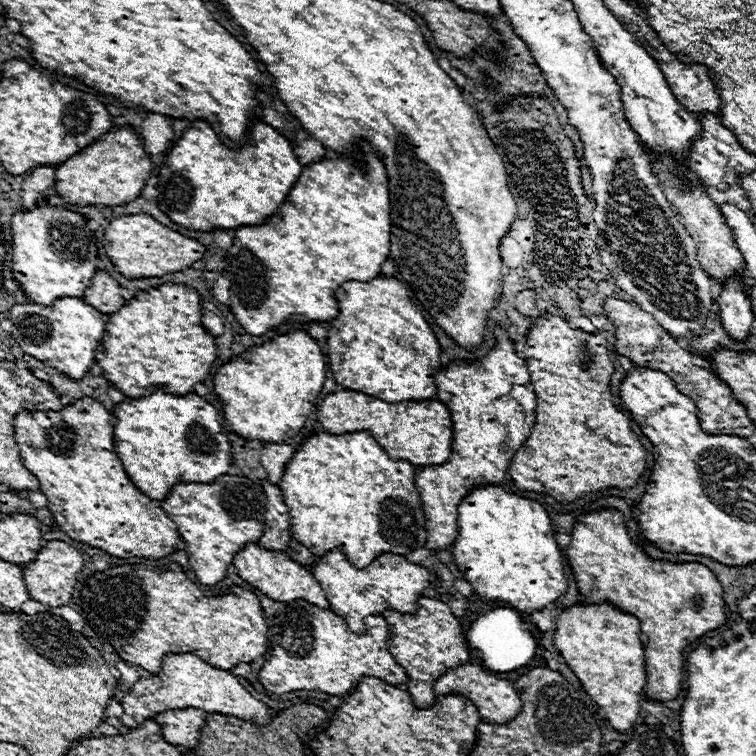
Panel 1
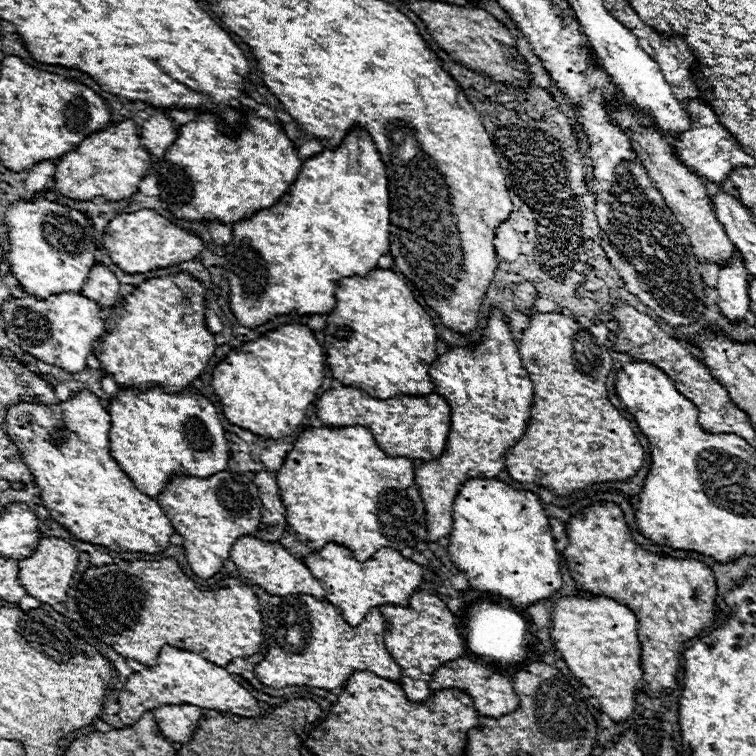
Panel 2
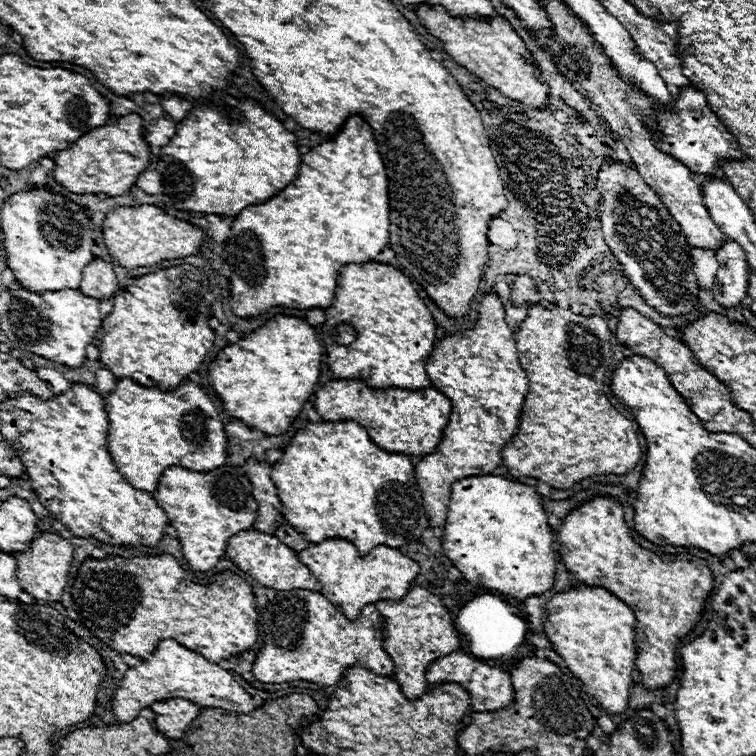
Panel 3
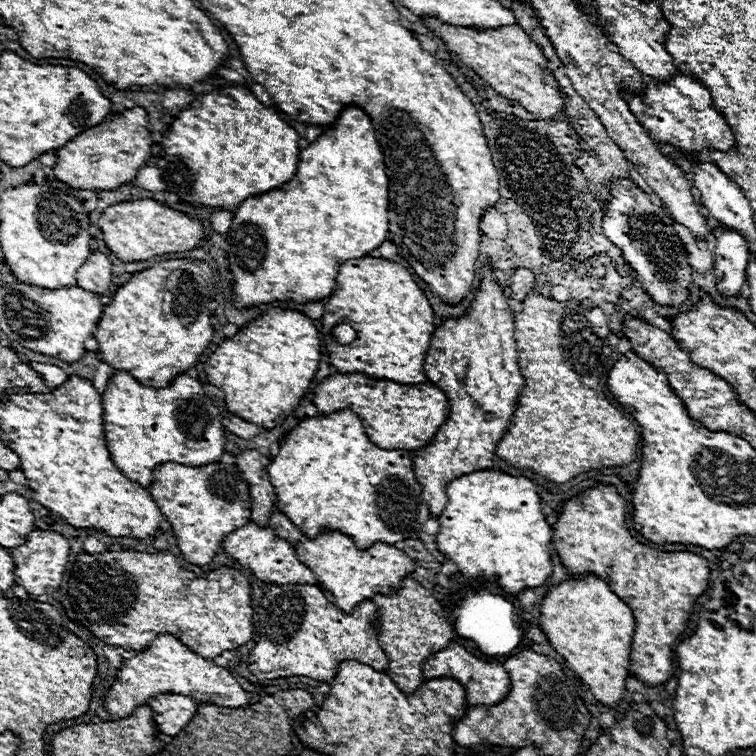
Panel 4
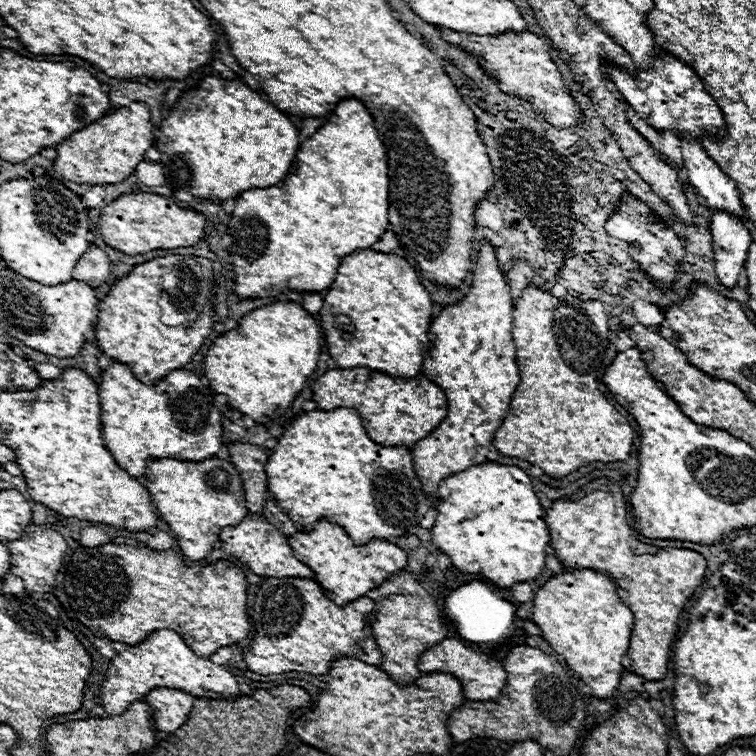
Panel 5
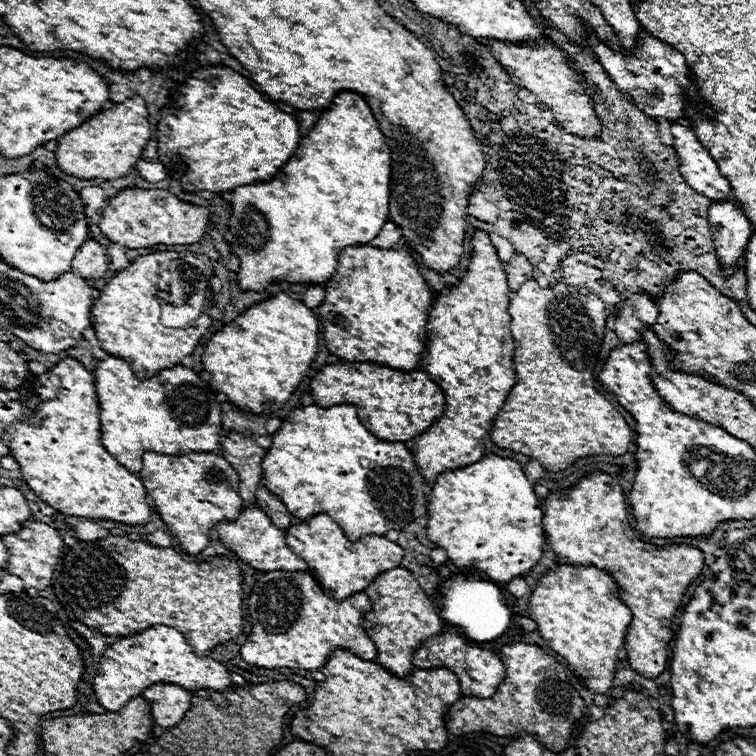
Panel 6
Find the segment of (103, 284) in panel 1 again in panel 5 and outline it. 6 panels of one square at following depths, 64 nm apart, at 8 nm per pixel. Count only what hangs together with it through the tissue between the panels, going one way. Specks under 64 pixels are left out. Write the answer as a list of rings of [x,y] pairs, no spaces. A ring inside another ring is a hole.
[[[92,244],[82,254],[82,258],[76,262],[76,266],[72,270],[72,278],[86,282],[90,288],[96,288],[96,286],[102,286],[106,282],[110,268],[112,268],[110,258],[104,254],[102,248]]]

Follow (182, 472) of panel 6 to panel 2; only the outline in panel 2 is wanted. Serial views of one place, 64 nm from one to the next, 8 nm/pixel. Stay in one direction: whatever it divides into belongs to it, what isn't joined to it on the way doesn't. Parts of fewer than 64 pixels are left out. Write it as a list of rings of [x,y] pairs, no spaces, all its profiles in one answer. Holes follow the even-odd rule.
[[[222,470],[210,478],[190,478],[172,474],[162,494],[156,496],[170,518],[174,530],[182,536],[182,548],[192,572],[200,578],[212,578],[230,558],[234,538],[256,534],[260,526],[260,508],[256,484],[240,472]]]

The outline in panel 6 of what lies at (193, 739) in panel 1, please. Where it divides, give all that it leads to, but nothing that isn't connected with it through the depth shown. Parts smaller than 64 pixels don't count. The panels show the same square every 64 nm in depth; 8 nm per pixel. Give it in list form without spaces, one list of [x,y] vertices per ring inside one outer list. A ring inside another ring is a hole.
[[[156,682],[154,686],[148,686],[142,692],[142,696],[150,702],[154,722],[162,728],[174,726],[178,718],[186,714],[192,700],[192,694],[186,688],[164,682]]]

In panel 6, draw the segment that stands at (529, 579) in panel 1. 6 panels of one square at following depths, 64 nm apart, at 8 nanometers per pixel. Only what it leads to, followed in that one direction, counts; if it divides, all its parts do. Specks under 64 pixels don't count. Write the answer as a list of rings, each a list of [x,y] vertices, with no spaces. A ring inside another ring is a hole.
[[[486,454],[482,460],[458,468],[454,472],[438,474],[428,496],[428,526],[426,536],[446,550],[448,558],[460,568],[476,568],[488,574],[494,582],[510,582],[514,576],[526,574],[540,558],[544,544],[542,504],[532,490],[522,466],[512,458]]]

